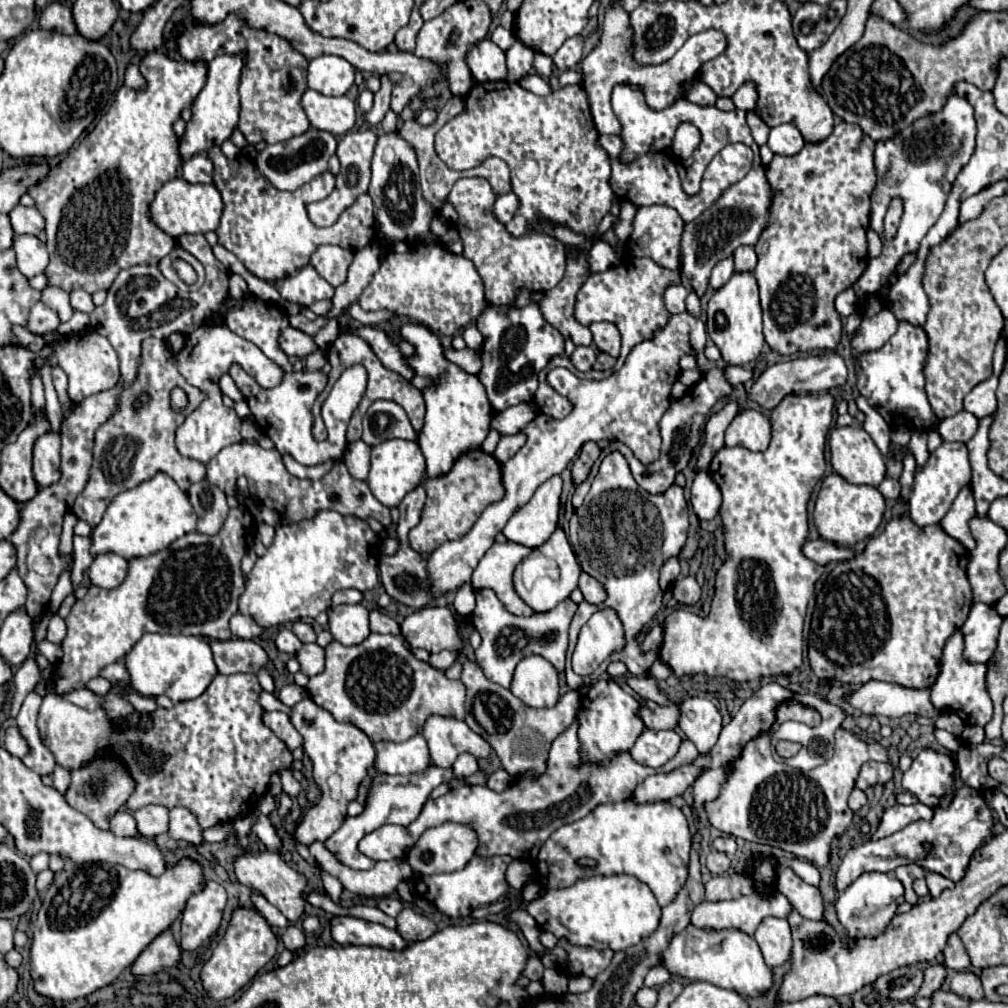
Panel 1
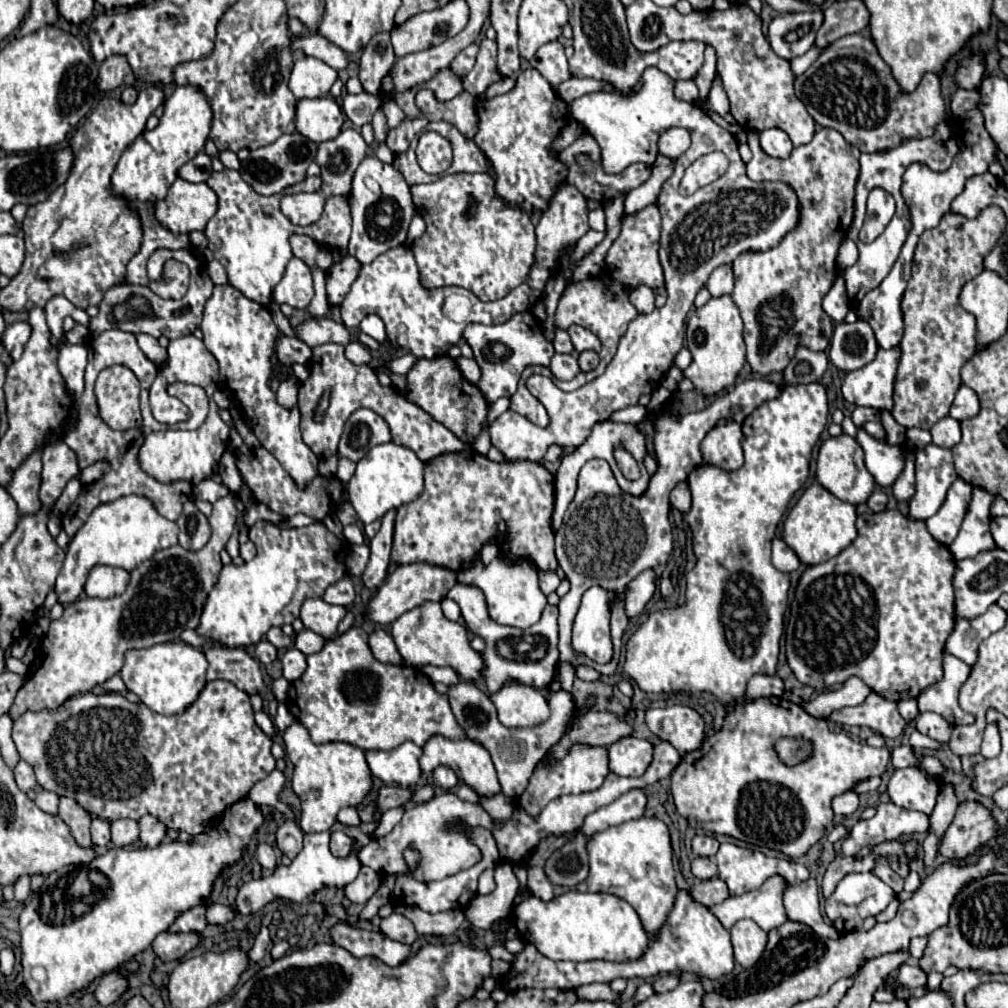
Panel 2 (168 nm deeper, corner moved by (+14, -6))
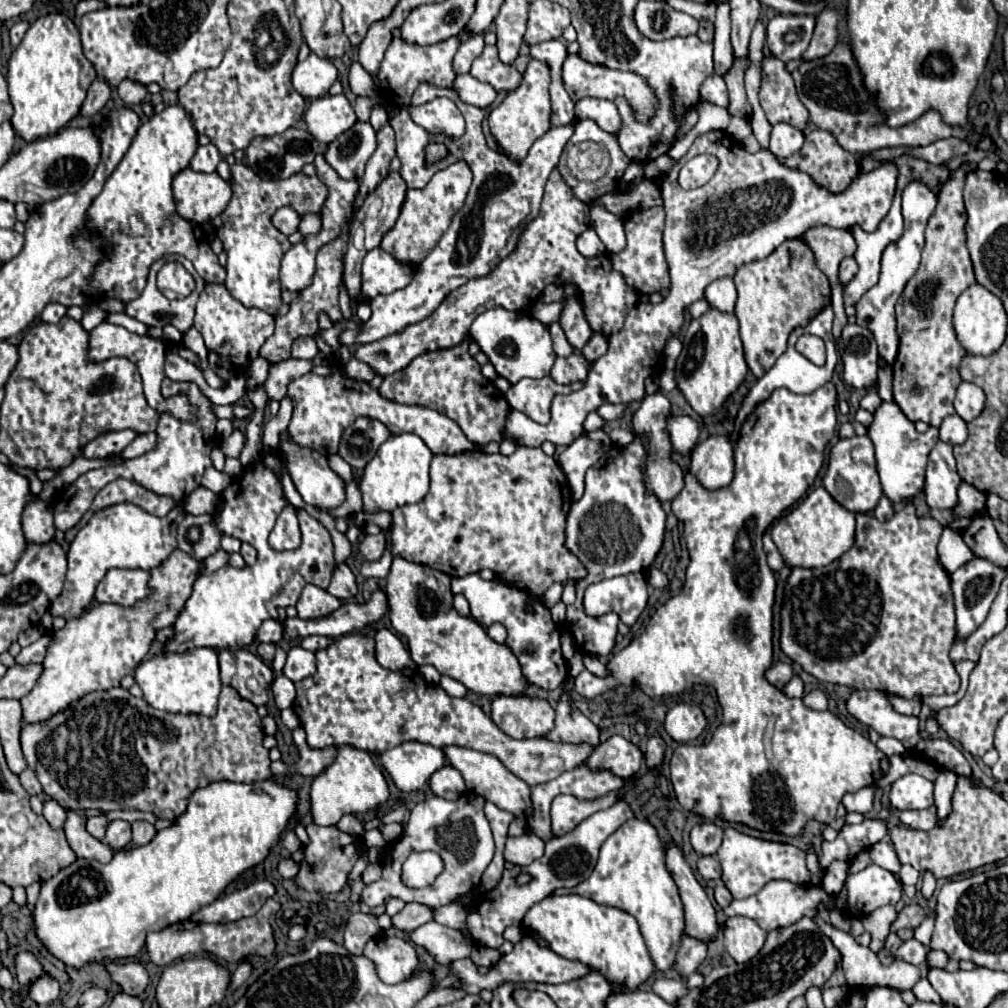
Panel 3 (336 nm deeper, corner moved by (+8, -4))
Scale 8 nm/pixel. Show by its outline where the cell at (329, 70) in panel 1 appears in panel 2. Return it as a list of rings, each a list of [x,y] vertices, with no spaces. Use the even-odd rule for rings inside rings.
[[[315,57],[297,59],[291,71],[289,89],[297,99],[305,97],[323,97],[329,93],[331,85],[337,79],[337,71],[325,61]]]

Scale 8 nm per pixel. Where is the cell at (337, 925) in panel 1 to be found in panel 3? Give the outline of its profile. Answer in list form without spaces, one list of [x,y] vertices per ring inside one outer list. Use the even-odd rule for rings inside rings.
[[[377,935],[365,945],[363,955],[375,963],[383,983],[399,983],[417,969],[415,947],[403,937]]]

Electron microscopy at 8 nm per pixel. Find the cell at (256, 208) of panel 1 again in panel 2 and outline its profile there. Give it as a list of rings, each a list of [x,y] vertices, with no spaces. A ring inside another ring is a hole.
[[[223,169],[219,173],[211,173],[211,177],[207,179],[207,185],[219,197],[219,209],[205,227],[205,235],[209,239],[209,249],[213,251],[215,259],[225,267],[227,277],[229,277],[229,285],[235,287],[237,291],[241,291],[247,299],[251,299],[255,303],[269,305],[271,291],[279,283],[279,279],[283,277],[285,265],[293,257],[291,245],[289,245],[289,235],[293,231],[305,233],[315,243],[329,247],[329,249],[347,249],[351,225],[349,225],[349,229],[343,229],[343,235],[337,235],[337,233],[341,233],[339,229],[327,229],[325,219],[321,219],[319,223],[313,223],[309,227],[297,227],[289,219],[285,219],[285,215],[279,209],[279,199],[287,193],[319,191],[321,177],[305,177],[301,183],[287,187],[285,193],[281,191],[281,193],[269,195],[269,197],[257,195],[253,191],[253,187],[249,187],[241,179],[239,171],[233,171],[233,169]]]

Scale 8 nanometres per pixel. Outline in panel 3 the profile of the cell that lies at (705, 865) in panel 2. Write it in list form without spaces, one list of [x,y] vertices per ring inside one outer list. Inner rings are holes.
[[[699,857],[697,871],[705,881],[719,881],[721,879],[721,865],[715,857]]]

